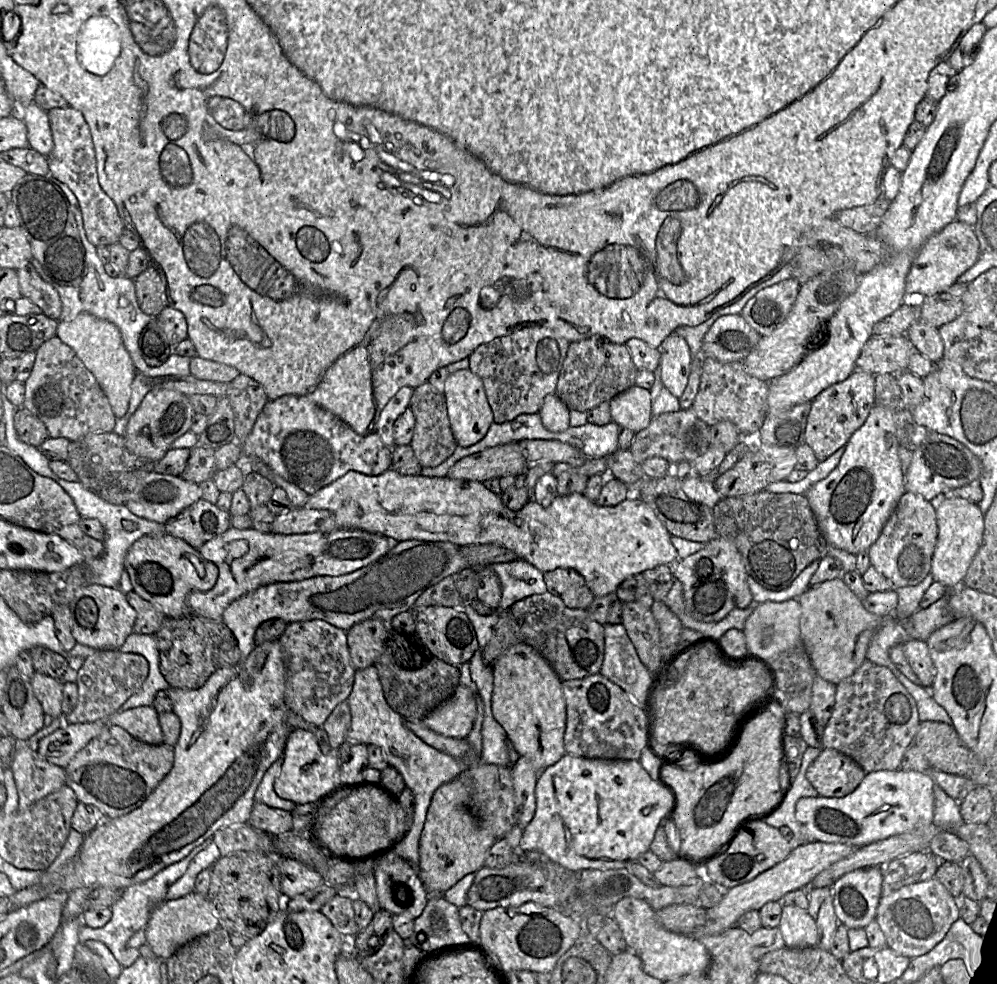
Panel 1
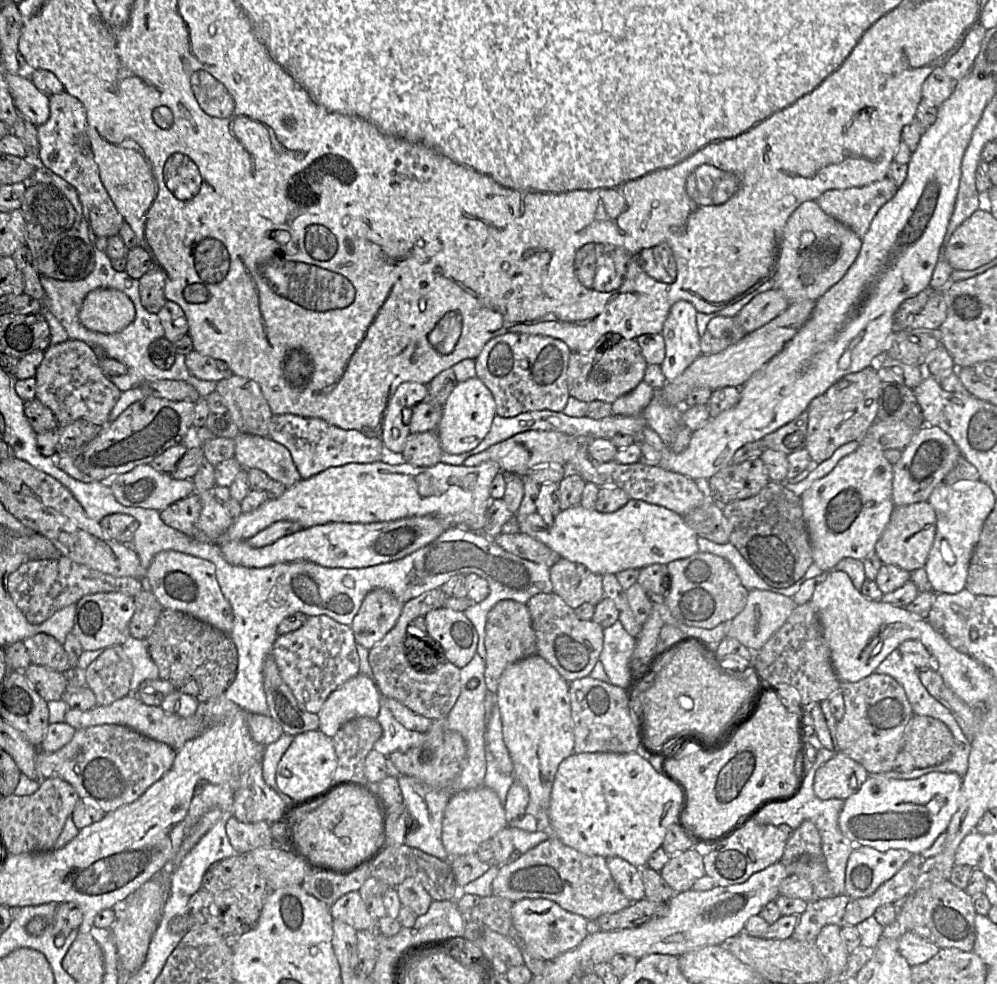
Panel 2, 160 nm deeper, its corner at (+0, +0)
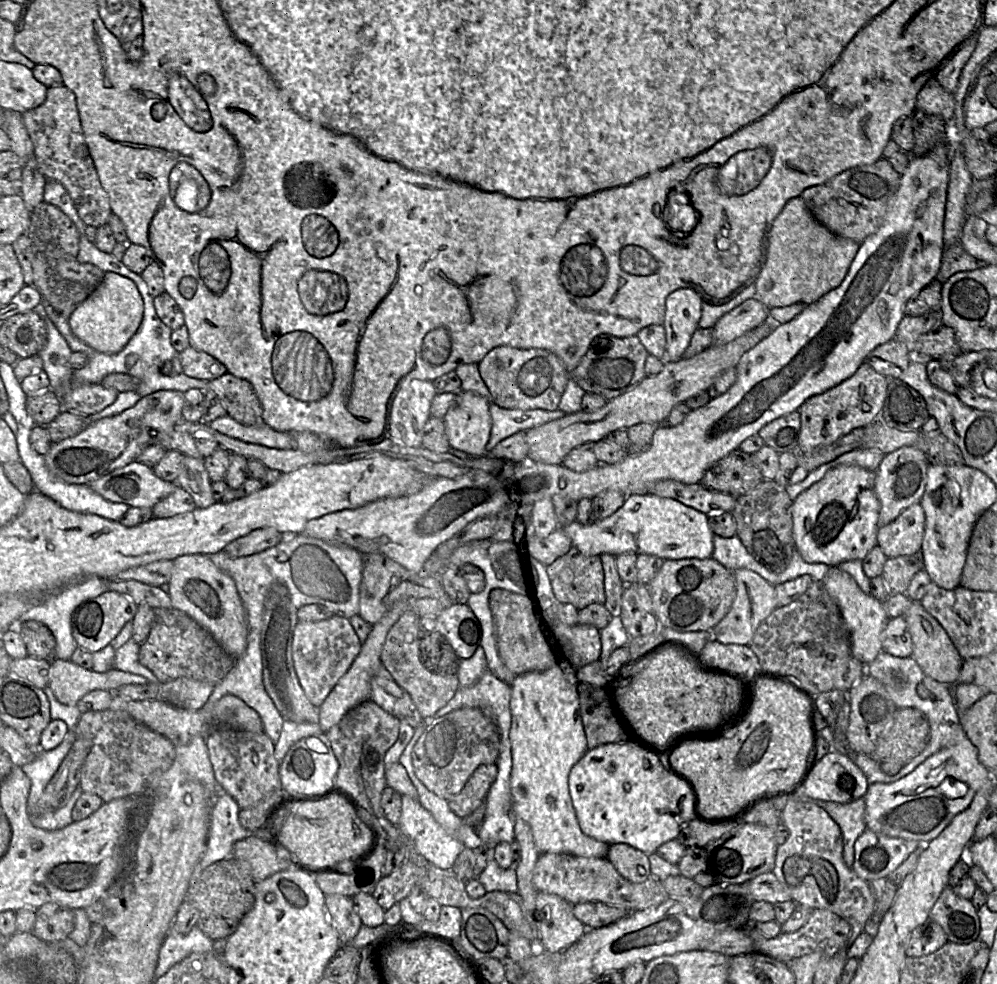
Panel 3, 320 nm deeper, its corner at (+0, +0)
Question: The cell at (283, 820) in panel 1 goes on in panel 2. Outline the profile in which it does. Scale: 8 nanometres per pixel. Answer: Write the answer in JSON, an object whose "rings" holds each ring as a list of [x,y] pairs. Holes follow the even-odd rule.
{"rings":[[[262,760],[241,777],[234,792],[232,815],[244,823],[273,823],[285,817],[286,804],[263,779]]]}

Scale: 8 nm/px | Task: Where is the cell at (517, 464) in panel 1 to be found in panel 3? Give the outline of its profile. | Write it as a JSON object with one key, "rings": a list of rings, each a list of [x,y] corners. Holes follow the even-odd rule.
{"rings":[[[767,320],[735,340],[723,345],[712,345],[690,359],[682,358],[677,361],[665,359],[663,370],[659,374],[646,376],[630,391],[608,400],[606,405],[597,411],[586,412],[581,410],[566,414],[560,419],[527,430],[528,460],[530,462],[560,465],[575,448],[585,443],[603,440],[615,430],[628,429],[640,423],[655,425],[666,423],[665,421],[671,410],[677,404],[686,402],[690,397],[700,392],[708,391],[725,370],[736,368],[743,354],[767,338],[776,326],[777,324]]]}

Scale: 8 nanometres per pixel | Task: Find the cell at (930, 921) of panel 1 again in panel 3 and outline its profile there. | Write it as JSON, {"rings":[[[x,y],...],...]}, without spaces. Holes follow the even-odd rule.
{"rings":[[[948,885],[933,905],[929,918],[944,930],[948,942],[968,944],[978,939],[980,920],[971,900],[956,895]]]}

